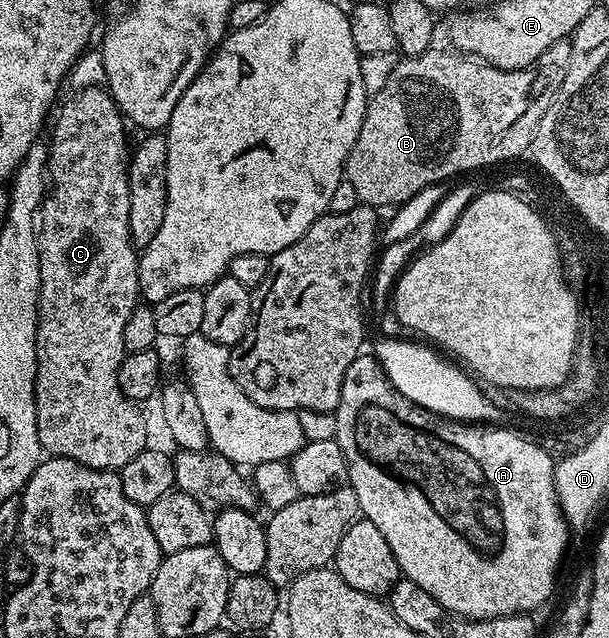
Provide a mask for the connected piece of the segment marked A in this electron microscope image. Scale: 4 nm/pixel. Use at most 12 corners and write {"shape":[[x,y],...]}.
{"shape":[[371,353],[333,438],[402,578],[531,613],[569,537],[556,460],[420,418]]}

